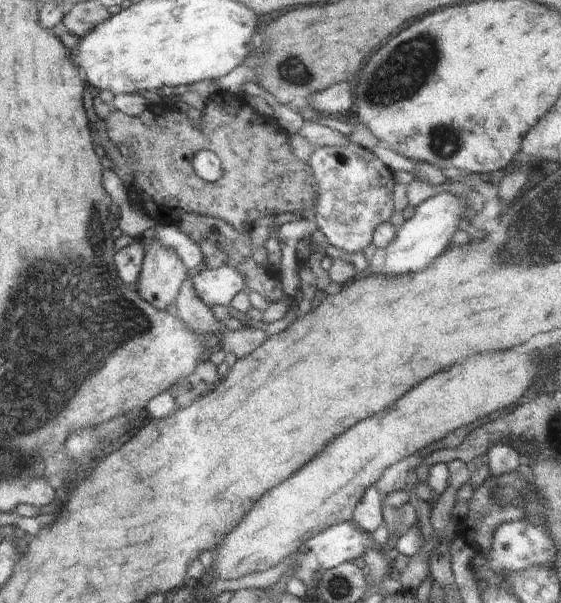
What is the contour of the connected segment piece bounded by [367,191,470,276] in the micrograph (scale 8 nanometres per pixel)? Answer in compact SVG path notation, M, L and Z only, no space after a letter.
M445 191L430 197L415 208L412 218L406 219L404 224L398 227L396 238L386 246L386 250L375 250L367 265L372 267L373 274L381 272L386 276L400 276L428 268L451 245L452 236L458 232L459 219L465 216L466 207L470 208L463 198Z

